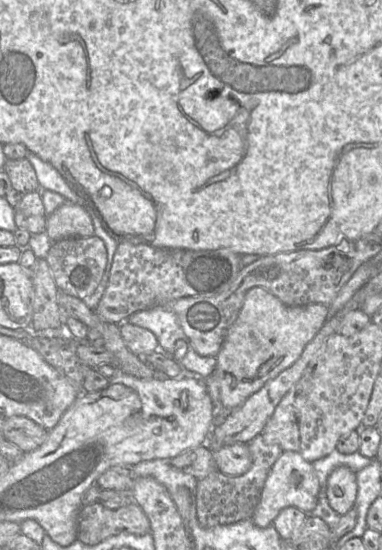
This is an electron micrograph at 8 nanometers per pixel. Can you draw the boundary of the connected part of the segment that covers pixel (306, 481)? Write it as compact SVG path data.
M283 451L270 469L251 520L257 527L265 528L287 507L296 507L310 514L317 505L320 491L321 486L312 463L296 452Z

